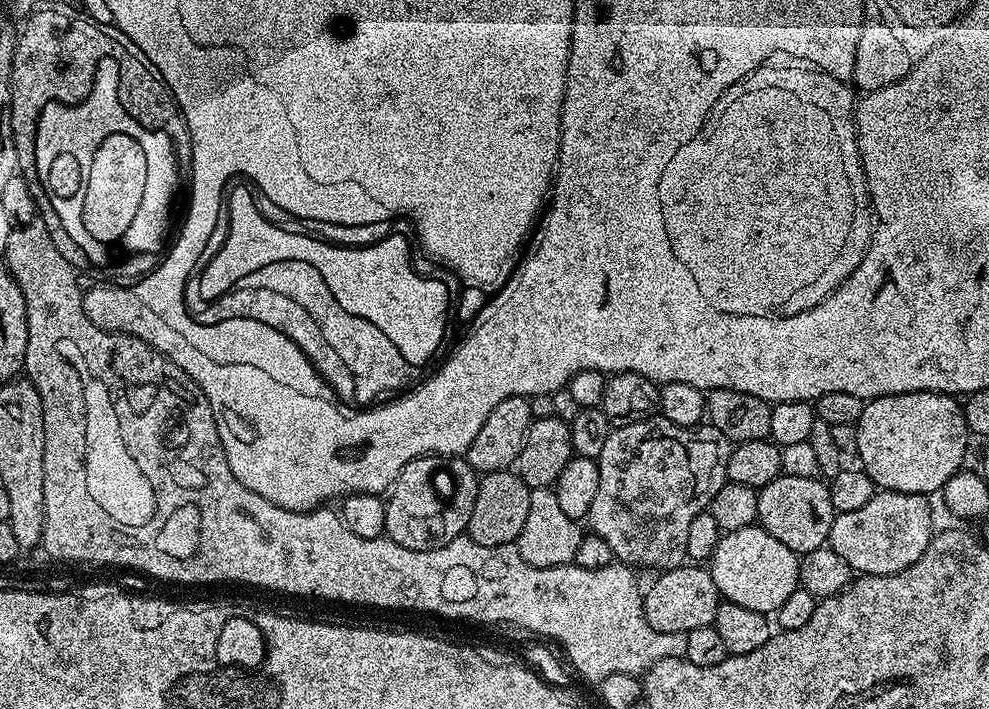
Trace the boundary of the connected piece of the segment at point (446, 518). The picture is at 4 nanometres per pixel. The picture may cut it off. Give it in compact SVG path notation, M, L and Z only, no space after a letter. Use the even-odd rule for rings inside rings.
M434 456L436 466L432 472L428 472L428 484L424 490L420 488L420 494L408 500L420 500L410 508L404 510L394 510L394 497L387 497L384 509L386 510L386 522L384 530L387 539L398 542L398 546L407 546L410 550L425 552L431 548L441 548L443 544L449 544L454 538L465 535L470 514L474 514L474 502L456 502L458 500L458 480L452 478L452 462L444 462L444 456ZM450 480L450 486L446 486L446 481ZM434 486L438 494L434 494Z

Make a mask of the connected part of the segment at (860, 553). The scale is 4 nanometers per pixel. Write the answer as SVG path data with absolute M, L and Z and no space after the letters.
M877 491L861 509L837 513L827 545L855 573L872 576L900 573L924 555L934 534L931 508L929 497L923 493Z

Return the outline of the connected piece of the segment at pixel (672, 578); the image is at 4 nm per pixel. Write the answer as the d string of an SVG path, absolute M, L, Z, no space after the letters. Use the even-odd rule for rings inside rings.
M681 566L661 571L660 576L649 588L643 589L646 622L654 630L666 634L688 633L698 630L698 626L713 626L722 597L718 586L714 586L711 571L704 566ZM692 567L692 568L688 568Z

